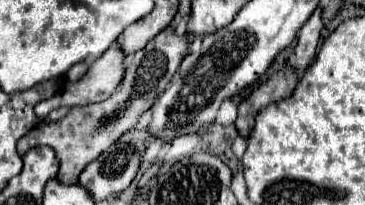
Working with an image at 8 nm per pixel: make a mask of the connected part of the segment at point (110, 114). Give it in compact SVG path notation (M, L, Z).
M172 28L162 30L154 40L146 44L142 52L134 54L134 64L130 64L124 72L124 80L120 82L120 90L116 90L110 98L106 98L100 104L88 104L80 108L70 108L68 114L52 124L42 124L32 128L26 136L22 136L16 144L18 154L24 156L30 148L36 146L50 146L56 152L56 158L60 162L58 180L62 184L76 184L80 172L86 168L86 164L94 162L106 148L110 148L122 132L128 132L136 126L138 118L152 108L152 104L158 100L158 96L166 90L170 84L170 78L178 70L182 56L190 44L192 36L182 34L178 36Z

